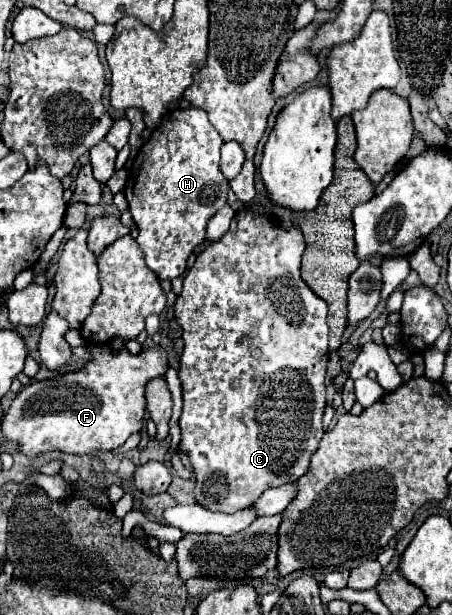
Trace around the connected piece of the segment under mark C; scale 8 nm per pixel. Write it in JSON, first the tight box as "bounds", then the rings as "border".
{"bounds":[176,208,328,514],"border":[[[242,208],[234,220],[230,230],[224,234],[222,240],[208,244],[204,252],[198,254],[194,266],[184,276],[182,294],[176,300],[176,320],[182,326],[184,338],[184,352],[180,358],[180,382],[182,382],[182,398],[184,408],[180,416],[180,430],[182,430],[182,452],[190,458],[192,472],[196,476],[194,498],[198,504],[212,512],[232,514],[242,508],[252,506],[260,494],[276,484],[284,484],[284,480],[298,480],[308,472],[310,458],[316,452],[322,440],[322,414],[326,408],[326,362],[328,362],[328,324],[326,324],[326,302],[316,296],[300,276],[300,256],[306,248],[304,236],[300,230],[284,230],[276,226],[270,216],[254,214],[250,208]]]}

